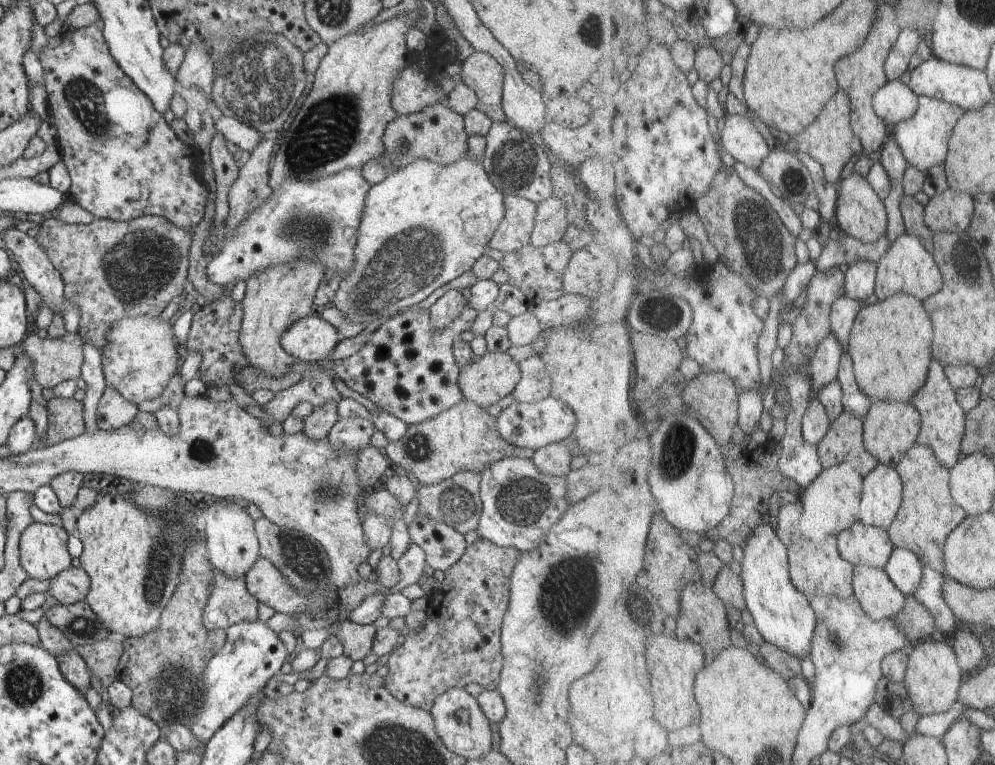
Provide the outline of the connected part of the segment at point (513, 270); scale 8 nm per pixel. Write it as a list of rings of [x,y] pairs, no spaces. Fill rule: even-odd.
[[[563,240],[540,248],[528,244],[518,251],[506,253],[500,263],[501,268],[508,274],[508,283],[522,292],[528,307],[535,307],[542,300],[557,299],[563,295],[564,270],[572,254],[573,250]]]

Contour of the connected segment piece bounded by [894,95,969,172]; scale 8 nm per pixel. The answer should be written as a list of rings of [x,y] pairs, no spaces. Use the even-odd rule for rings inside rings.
[[[922,95],[919,114],[916,114],[915,118],[903,121],[894,129],[894,135],[911,165],[929,172],[936,166],[947,163],[951,154],[951,143],[955,129],[968,112],[966,108],[955,103]]]

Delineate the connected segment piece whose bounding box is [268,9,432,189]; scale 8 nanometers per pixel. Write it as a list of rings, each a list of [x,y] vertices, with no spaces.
[[[430,9],[424,10],[421,19],[416,11],[400,14],[376,26],[371,24],[346,34],[329,46],[316,74],[308,74],[304,94],[284,124],[282,146],[269,172],[271,188],[278,189],[287,177],[314,181],[345,168],[363,167],[384,154],[386,126],[398,116],[391,104],[393,85],[411,54],[406,46],[406,34],[427,16],[432,17]]]

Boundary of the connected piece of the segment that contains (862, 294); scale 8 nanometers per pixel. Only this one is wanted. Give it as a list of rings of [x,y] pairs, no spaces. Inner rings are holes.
[[[865,259],[850,266],[847,272],[847,294],[860,301],[877,295],[879,264]]]

